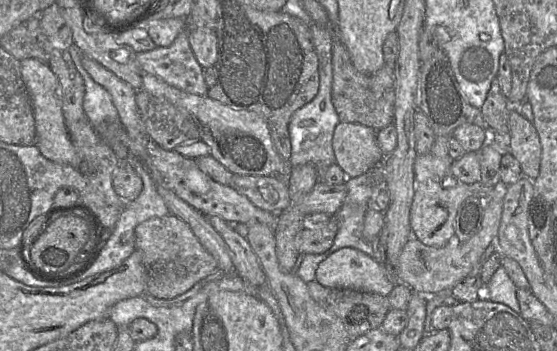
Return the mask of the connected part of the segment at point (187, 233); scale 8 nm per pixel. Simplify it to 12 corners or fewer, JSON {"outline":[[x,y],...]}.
{"outline":[[173,214],[135,228],[146,292],[173,299],[217,270]]}

